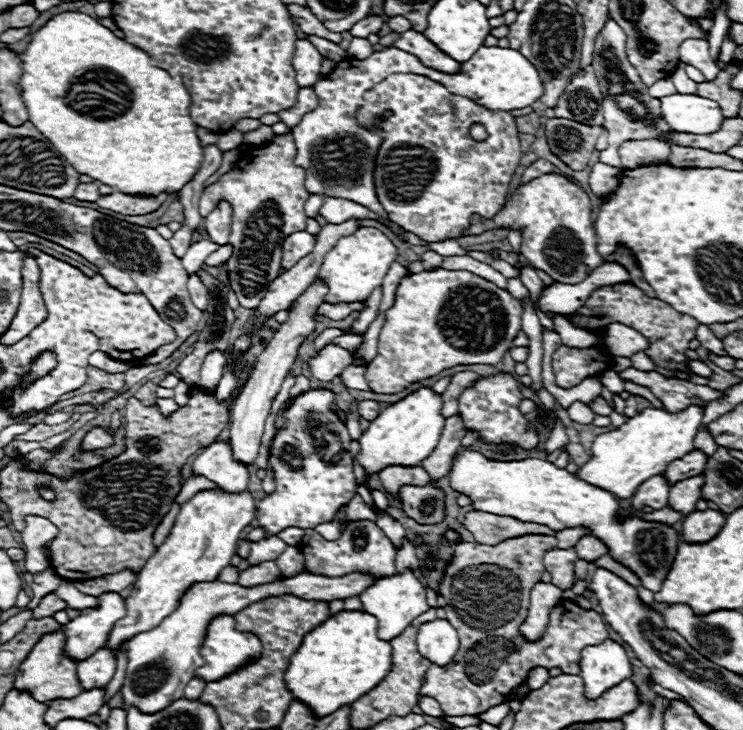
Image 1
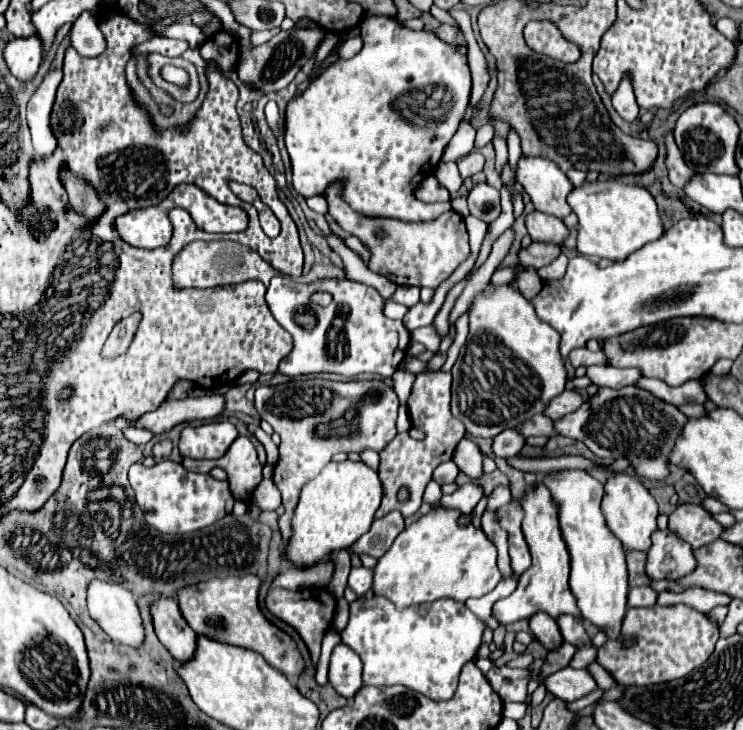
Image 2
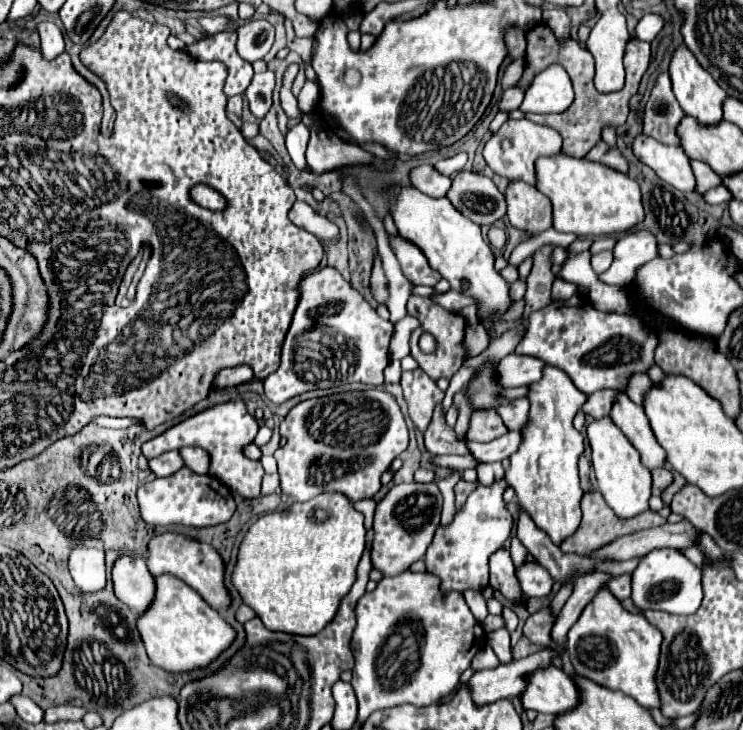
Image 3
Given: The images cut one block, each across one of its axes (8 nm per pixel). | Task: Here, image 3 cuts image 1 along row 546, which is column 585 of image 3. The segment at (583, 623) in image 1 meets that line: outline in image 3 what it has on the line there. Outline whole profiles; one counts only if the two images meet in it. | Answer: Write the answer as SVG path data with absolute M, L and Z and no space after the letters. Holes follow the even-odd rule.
M582 454L580 456L580 462L578 462L578 470L580 470L580 486L584 490L584 496L582 496L582 522L578 526L578 530L568 536L562 544L560 544L560 550L566 552L566 554L586 554L586 552L592 552L594 548L600 548L602 544L610 544L610 540L616 540L618 536L624 536L624 534L634 534L634 532L640 532L640 530L646 530L646 528L654 528L654 526L662 526L666 524L666 518L660 516L658 512L642 512L634 518L628 518L628 520L622 520L614 514L614 510L608 508L608 504L604 502L602 494L592 486L590 486L590 462L588 458Z

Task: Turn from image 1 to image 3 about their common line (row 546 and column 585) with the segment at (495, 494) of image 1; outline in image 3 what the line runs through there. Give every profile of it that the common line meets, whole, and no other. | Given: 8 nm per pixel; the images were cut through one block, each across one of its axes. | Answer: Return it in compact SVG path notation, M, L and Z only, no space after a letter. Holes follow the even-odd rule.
M602 588L570 628L566 648L576 674L598 682L604 688L620 690L634 698L642 708L652 710L662 706L656 686L660 644L662 632L652 626L644 614L626 612L622 604L610 596L610 590Z

